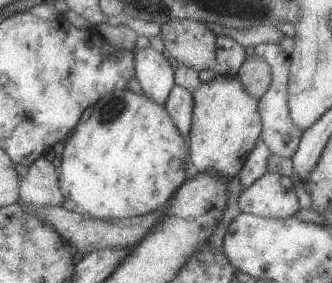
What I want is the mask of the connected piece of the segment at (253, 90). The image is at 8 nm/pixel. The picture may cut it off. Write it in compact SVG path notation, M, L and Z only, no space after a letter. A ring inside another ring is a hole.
M252 54L240 65L235 78L248 95L258 100L270 86L270 69L264 59Z

